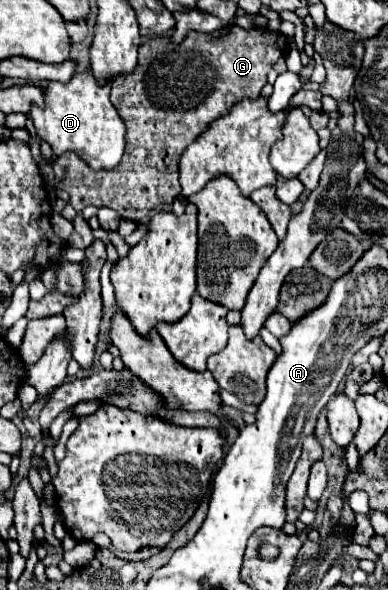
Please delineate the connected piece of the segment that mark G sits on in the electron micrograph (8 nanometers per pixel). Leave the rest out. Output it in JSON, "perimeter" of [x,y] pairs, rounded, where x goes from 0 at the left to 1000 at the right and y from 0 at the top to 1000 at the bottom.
{"perimeter":[[[608,41],[541,58],[495,51],[464,75],[448,75],[433,61],[387,64],[356,81],[351,115],[330,125],[304,125],[289,136],[284,169],[330,210],[325,251],[309,278],[289,288],[242,288],[196,258],[170,258],[139,275],[144,315],[180,329],[180,346],[191,356],[211,356],[227,346],[284,349],[304,356],[309,369],[340,376],[371,373],[381,356],[407,346],[443,346],[443,339],[464,329],[459,281],[469,254],[500,241],[500,234],[541,210],[541,203],[582,193],[608,173],[624,166],[665,166],[675,146],[691,139],[691,122],[737,88],[737,81],[742,64],[727,54],[701,54],[686,47],[629,51]]]}

